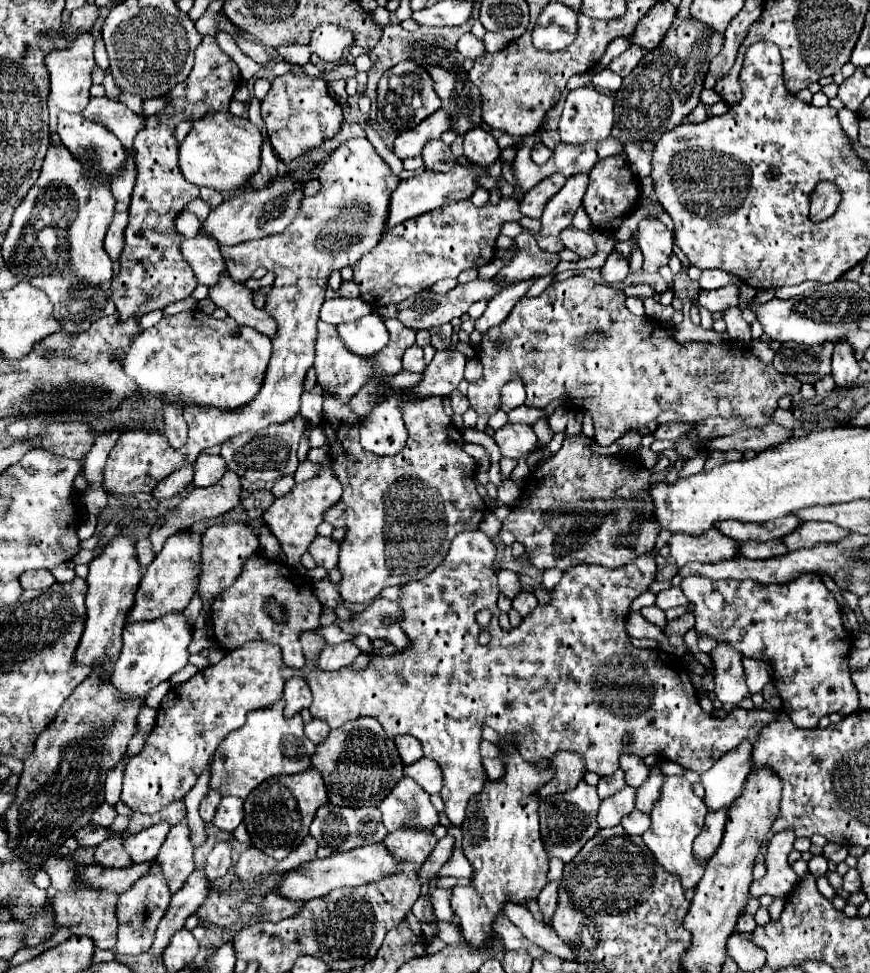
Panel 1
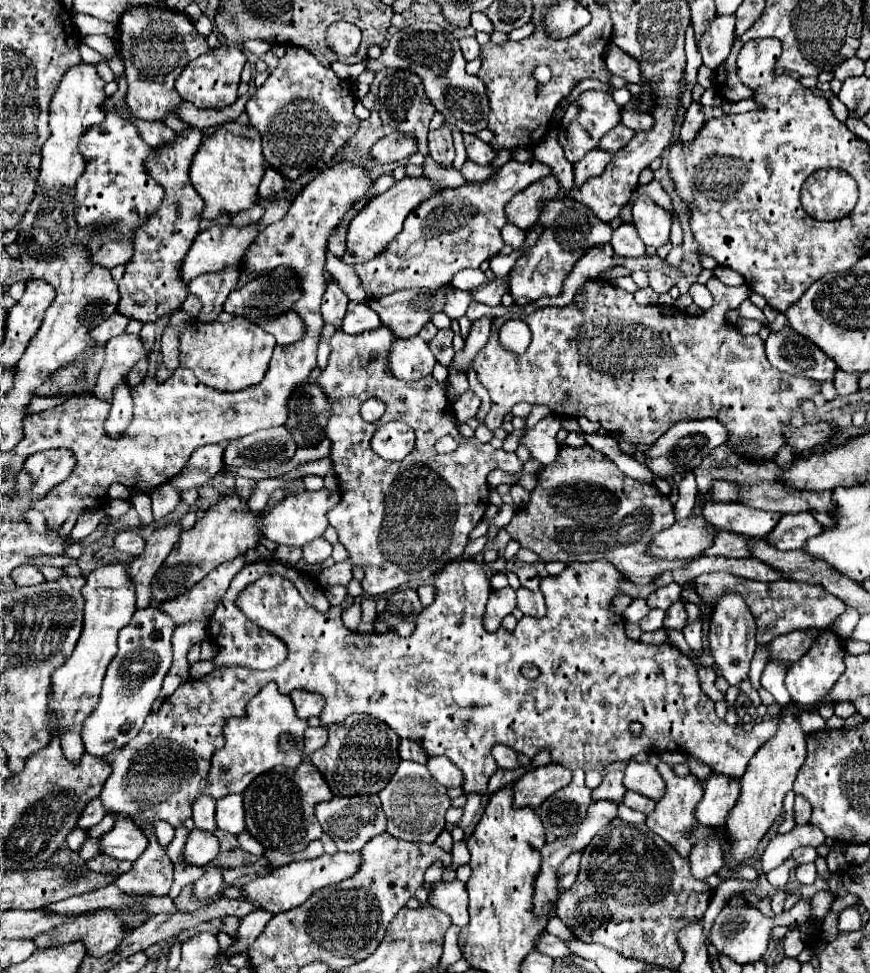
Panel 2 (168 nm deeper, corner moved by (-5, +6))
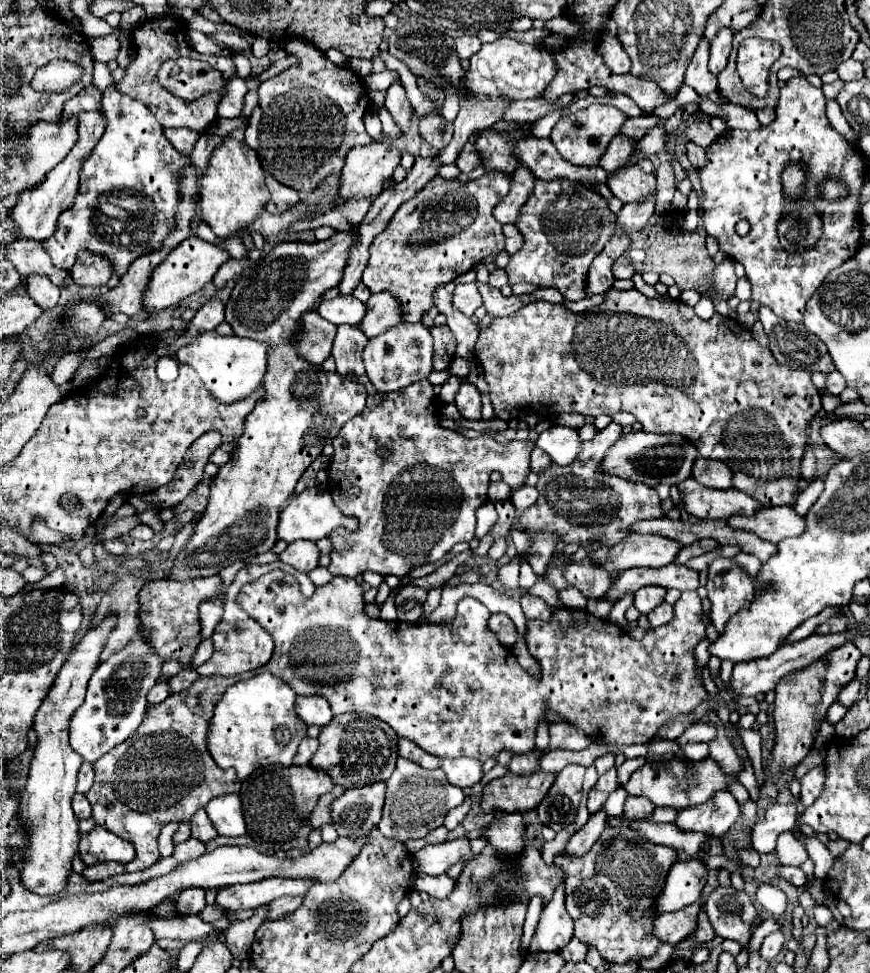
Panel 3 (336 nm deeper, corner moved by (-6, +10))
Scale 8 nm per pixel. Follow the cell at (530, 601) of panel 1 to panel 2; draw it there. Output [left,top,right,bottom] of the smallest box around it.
[516,587,546,617]

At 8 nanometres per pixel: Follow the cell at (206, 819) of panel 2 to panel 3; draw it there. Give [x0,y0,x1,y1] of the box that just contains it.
[191,809,217,843]

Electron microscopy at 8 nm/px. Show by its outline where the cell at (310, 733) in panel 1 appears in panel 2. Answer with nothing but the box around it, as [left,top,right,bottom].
[304,725,328,759]

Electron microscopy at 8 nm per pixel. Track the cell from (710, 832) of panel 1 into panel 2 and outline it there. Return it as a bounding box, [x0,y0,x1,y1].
[688,841,724,879]

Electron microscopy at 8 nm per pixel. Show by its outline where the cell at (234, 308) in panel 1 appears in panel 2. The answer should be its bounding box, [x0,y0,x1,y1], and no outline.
[256,311,304,345]

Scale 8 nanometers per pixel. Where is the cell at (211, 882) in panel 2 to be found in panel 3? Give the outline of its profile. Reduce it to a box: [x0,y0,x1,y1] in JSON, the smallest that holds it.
[175,887,205,917]

